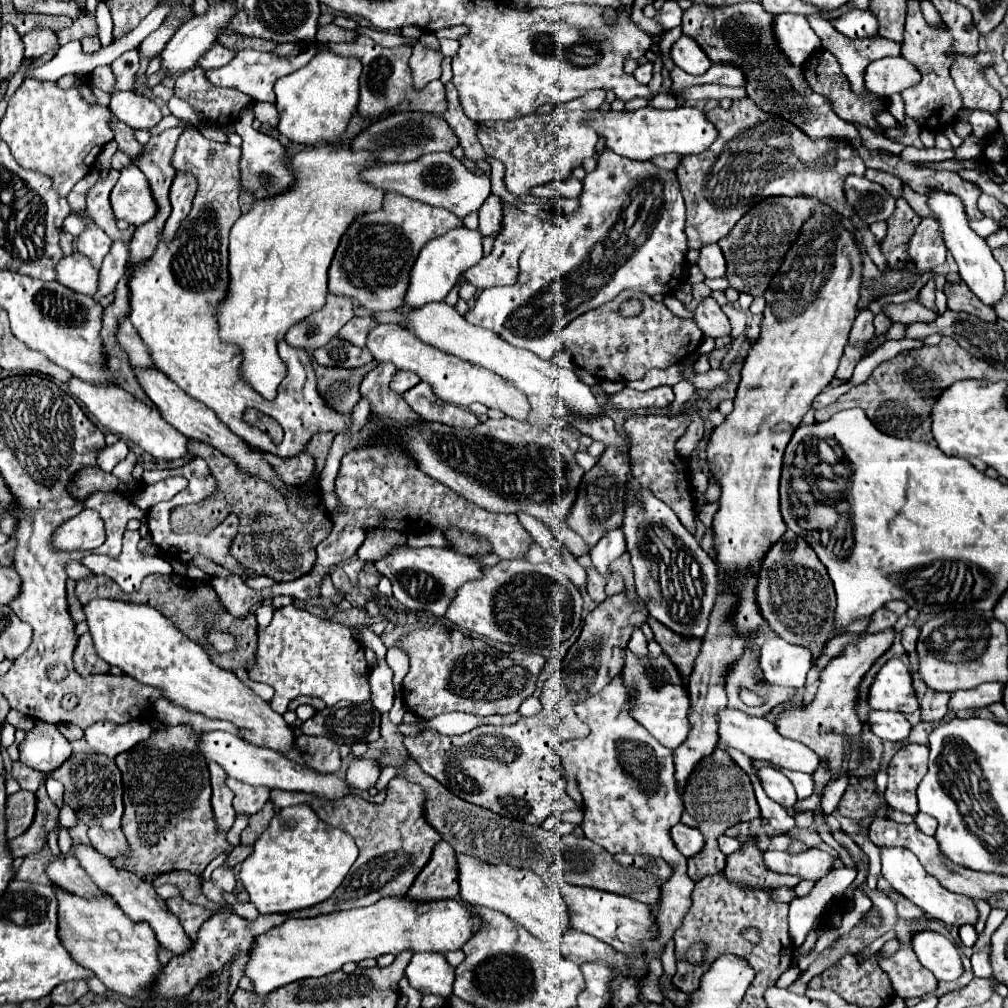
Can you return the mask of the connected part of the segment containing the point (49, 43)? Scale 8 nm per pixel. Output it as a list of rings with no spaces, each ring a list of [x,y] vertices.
[[[35,28],[35,30],[27,32],[21,40],[25,44],[25,58],[37,58],[37,56],[45,54],[49,48],[55,46],[57,36],[55,36],[53,30]]]

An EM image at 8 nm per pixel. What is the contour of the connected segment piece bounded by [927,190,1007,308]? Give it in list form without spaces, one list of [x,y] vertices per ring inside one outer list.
[[[933,190],[933,192],[929,192],[927,198],[929,198],[931,212],[939,218],[939,224],[941,224],[941,230],[943,230],[943,236],[945,236],[945,246],[949,248],[949,252],[953,254],[953,258],[959,264],[961,278],[977,294],[977,298],[983,304],[987,304],[987,306],[993,308],[1007,294],[1007,290],[1005,290],[1003,270],[1001,270],[999,262],[993,258],[991,248],[987,246],[985,238],[975,236],[975,232],[969,230],[969,218],[967,218],[967,214],[963,210],[963,204],[959,202],[957,196],[947,194],[943,190]]]

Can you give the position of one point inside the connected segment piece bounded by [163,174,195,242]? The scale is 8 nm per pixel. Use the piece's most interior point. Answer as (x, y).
(183, 187)

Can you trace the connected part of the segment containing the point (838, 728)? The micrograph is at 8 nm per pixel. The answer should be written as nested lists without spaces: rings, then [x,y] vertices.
[[[887,628],[875,634],[863,634],[857,640],[849,642],[839,656],[835,656],[825,670],[821,672],[821,684],[817,698],[807,708],[789,708],[777,720],[777,732],[791,740],[801,740],[807,748],[817,752],[819,758],[827,758],[831,772],[837,772],[843,756],[845,756],[845,742],[861,744],[861,720],[857,716],[857,698],[859,698],[859,684],[875,664],[879,656],[883,656],[895,640],[895,630]]]

